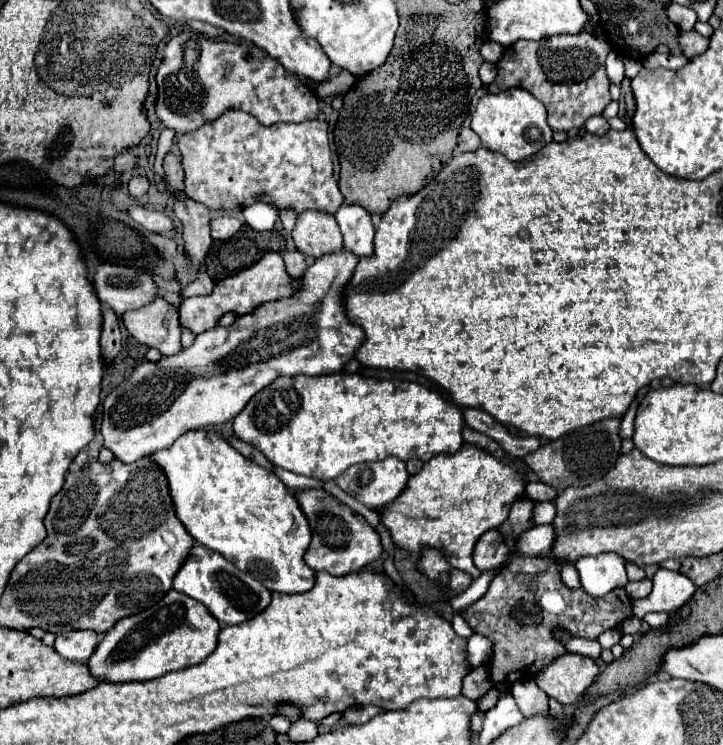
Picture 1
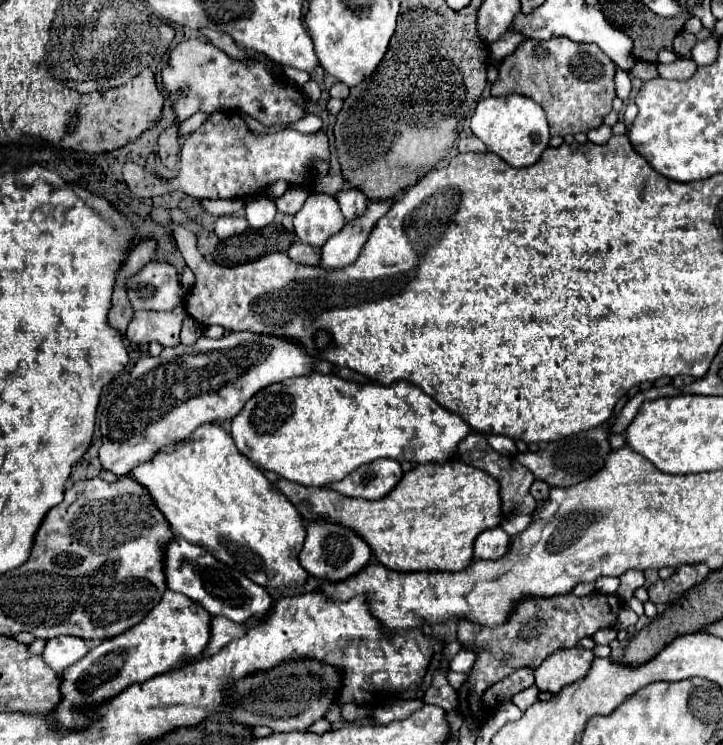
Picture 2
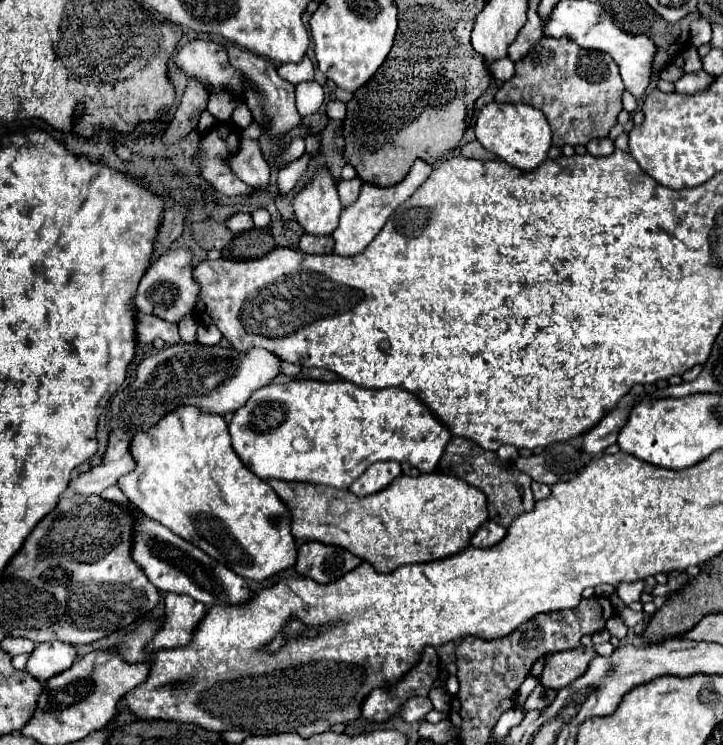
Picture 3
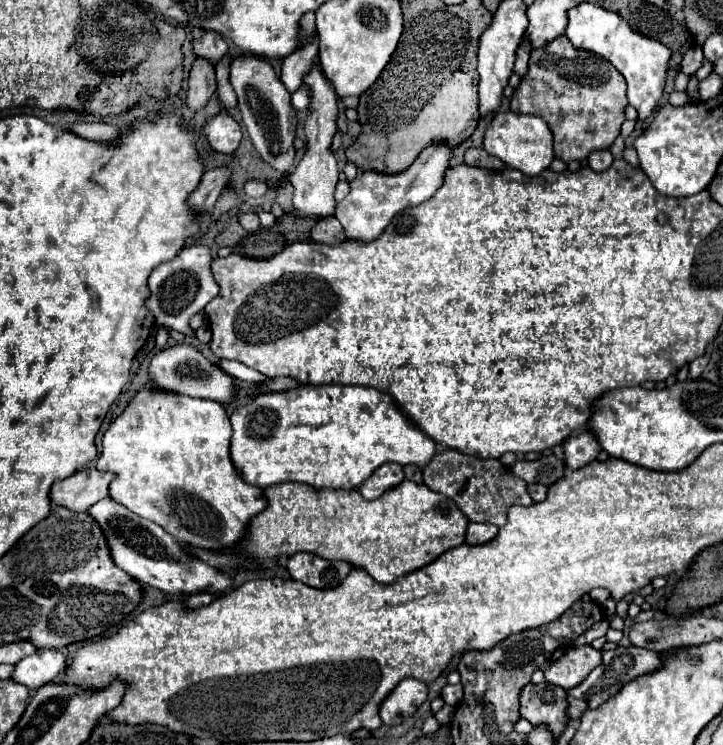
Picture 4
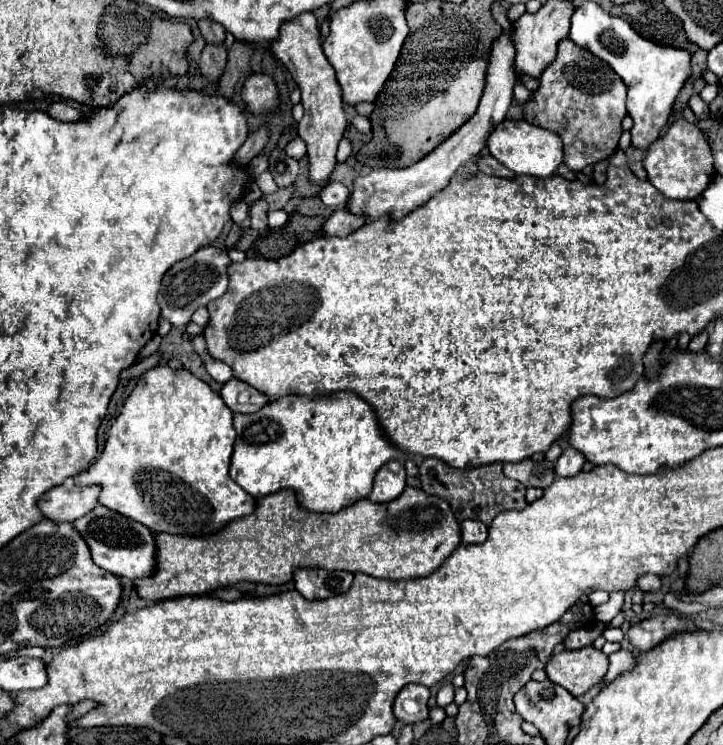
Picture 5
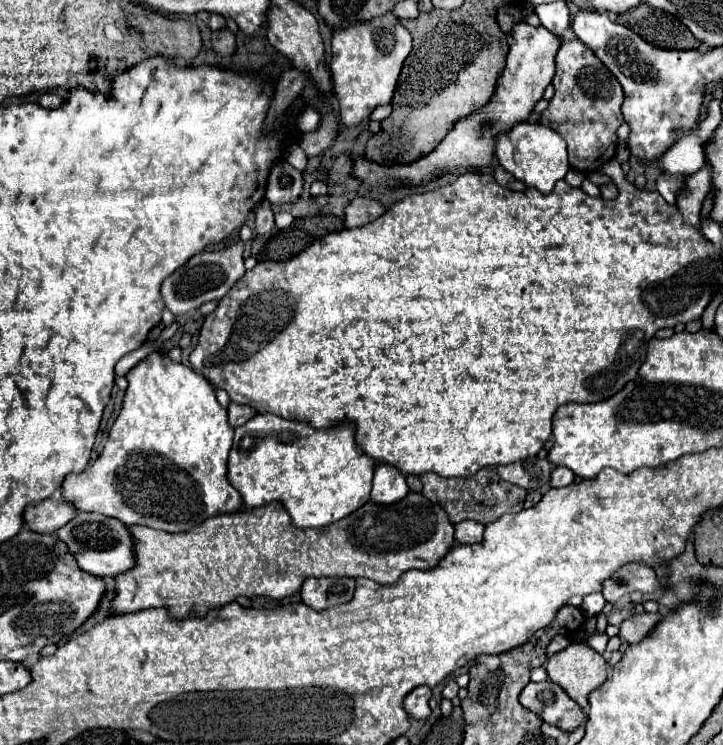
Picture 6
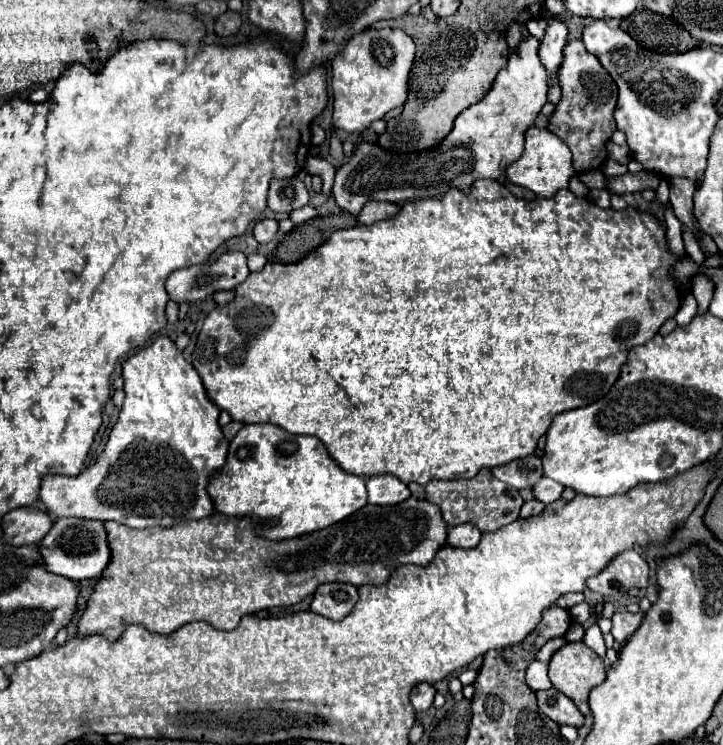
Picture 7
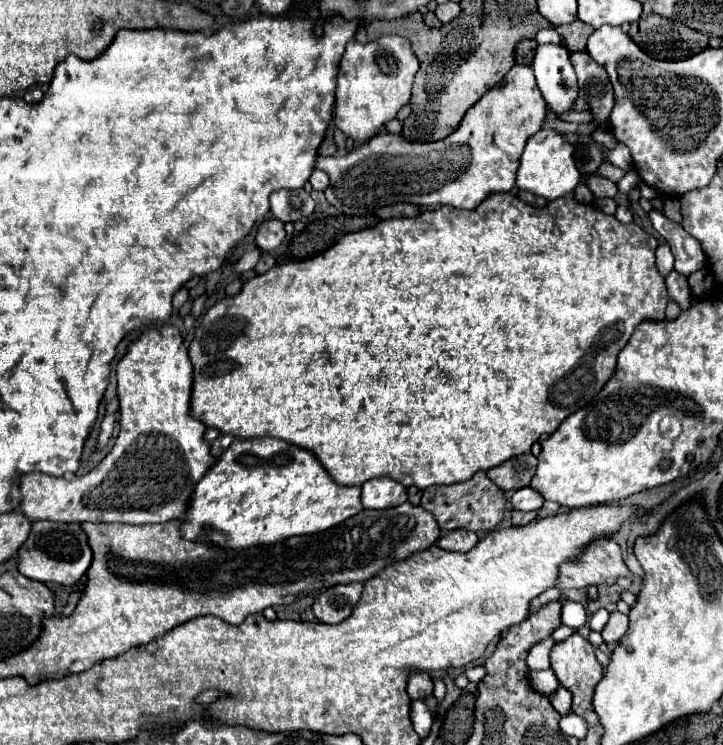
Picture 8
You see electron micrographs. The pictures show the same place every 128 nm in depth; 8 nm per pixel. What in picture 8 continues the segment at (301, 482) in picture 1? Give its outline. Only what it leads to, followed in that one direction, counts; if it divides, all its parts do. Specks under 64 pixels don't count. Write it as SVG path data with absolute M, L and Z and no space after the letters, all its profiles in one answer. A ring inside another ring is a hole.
M374 478L362 486L362 504L364 508L392 508L408 500L406 488L392 478Z

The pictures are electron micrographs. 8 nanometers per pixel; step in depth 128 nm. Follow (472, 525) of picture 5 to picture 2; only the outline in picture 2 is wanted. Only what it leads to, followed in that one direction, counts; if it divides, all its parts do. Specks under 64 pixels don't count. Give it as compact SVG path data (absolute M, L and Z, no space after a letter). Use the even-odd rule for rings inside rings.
M498 526L492 530L484 530L474 542L474 558L478 560L496 560L506 556L510 550L510 536Z

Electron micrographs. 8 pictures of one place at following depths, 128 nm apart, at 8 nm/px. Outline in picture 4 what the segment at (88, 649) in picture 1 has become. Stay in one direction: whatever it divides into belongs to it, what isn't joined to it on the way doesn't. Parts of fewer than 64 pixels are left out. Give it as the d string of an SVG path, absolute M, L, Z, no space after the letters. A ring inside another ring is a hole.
M36 650L32 656L20 660L12 678L30 690L58 680L66 672L66 656L58 650Z

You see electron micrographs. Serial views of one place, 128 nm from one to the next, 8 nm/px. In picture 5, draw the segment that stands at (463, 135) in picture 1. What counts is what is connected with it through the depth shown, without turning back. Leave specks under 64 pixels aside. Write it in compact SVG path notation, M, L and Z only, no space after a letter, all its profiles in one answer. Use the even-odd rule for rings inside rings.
M482 156L478 160L478 170L484 172L484 174L494 174L494 176L500 176L500 178L514 178L514 172L504 168L504 164L500 164L496 158L492 156Z

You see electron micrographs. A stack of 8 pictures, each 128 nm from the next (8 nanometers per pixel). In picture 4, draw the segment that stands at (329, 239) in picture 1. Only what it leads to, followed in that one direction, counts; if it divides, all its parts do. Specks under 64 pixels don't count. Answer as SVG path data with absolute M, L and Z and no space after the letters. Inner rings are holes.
M318 66L312 68L312 72L304 78L304 82L312 88L312 104L308 108L310 114L308 114L306 128L304 128L306 138L308 138L308 150L306 150L304 158L300 160L300 164L296 166L296 170L288 176L288 180L294 186L292 204L294 204L296 212L300 212L300 214L308 214L308 216L316 216L316 218L328 218L328 216L334 216L334 208L336 208L334 186L338 182L338 166L336 166L336 158L330 150L330 144L332 144L332 138L336 134L338 96Z

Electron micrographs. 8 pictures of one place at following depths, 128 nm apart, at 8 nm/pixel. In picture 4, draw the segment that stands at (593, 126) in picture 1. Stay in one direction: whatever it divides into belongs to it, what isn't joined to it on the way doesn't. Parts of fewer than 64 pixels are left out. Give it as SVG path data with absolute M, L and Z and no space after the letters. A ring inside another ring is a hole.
M594 150L594 152L588 154L588 164L596 172L606 170L612 162L614 162L614 156L610 154L610 150Z

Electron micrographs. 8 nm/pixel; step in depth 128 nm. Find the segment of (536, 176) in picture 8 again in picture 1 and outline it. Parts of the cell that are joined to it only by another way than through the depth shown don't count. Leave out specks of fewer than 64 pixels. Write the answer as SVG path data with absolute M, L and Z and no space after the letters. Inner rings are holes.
M508 88L508 92L486 94L478 100L472 116L472 130L480 136L482 146L508 156L508 160L524 160L552 142L552 128L546 122L546 108L524 88Z

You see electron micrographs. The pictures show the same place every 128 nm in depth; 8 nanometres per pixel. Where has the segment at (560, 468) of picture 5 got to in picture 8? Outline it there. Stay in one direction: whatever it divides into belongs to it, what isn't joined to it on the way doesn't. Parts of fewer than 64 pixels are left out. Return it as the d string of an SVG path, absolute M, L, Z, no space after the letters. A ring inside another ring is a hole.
M520 488L512 494L510 504L514 510L540 510L544 506L544 498L540 498L540 494L534 488Z

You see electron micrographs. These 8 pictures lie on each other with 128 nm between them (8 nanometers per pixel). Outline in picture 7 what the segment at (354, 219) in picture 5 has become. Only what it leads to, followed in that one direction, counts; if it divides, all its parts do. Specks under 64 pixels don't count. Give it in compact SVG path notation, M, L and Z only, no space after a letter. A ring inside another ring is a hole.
M370 200L368 204L364 204L364 208L356 214L358 222L360 224L374 224L378 220L386 220L386 218L392 218L396 212L398 212L398 204L392 204L392 202L374 202Z

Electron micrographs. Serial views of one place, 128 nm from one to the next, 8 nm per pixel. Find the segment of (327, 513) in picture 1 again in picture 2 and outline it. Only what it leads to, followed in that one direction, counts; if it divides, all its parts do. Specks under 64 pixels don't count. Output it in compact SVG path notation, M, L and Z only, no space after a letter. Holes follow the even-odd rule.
M318 518L306 524L306 532L308 534L306 534L304 548L300 552L300 564L310 576L320 578L324 582L342 582L358 574L372 556L370 546L344 524L336 524L336 522L328 522L326 518Z

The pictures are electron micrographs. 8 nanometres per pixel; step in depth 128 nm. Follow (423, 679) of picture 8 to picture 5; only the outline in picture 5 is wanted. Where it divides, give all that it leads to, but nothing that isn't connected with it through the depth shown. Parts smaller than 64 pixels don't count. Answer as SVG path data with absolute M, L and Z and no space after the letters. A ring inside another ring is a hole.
M420 684L404 686L394 700L394 716L402 724L416 724L428 720L430 690Z

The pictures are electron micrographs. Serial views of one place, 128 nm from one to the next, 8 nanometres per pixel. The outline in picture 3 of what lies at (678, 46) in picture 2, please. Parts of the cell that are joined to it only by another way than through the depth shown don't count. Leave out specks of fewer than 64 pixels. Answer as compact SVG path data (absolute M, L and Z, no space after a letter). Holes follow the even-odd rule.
M696 46L686 48L682 56L684 56L684 72L686 72L686 74L700 70L702 60L700 60L700 56L698 56L698 48L696 48Z

